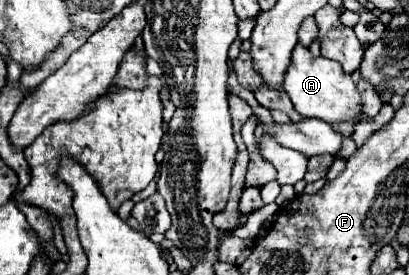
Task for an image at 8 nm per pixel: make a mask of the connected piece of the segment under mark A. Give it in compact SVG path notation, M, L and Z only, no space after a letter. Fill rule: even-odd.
M297 45L293 49L293 57L291 57L291 65L285 73L285 83L283 83L285 93L289 95L295 111L301 117L315 117L321 119L325 123L343 123L343 121L351 121L351 123L359 123L361 121L361 95L351 79L349 73L343 71L343 67L333 61L333 59L325 59L325 57L313 57L309 53L309 49L305 49L303 45Z

